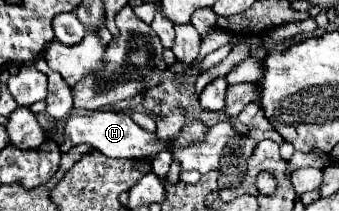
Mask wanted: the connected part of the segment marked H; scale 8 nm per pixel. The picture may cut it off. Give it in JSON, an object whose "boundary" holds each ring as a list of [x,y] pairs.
{"boundary":[[[94,111],[90,115],[72,115],[72,117],[66,119],[66,125],[64,125],[64,145],[60,145],[60,149],[68,151],[74,145],[88,143],[96,151],[100,151],[102,155],[112,157],[112,159],[138,159],[138,157],[144,157],[144,155],[154,155],[154,153],[160,153],[164,149],[170,149],[170,145],[190,145],[190,139],[202,139],[202,137],[206,137],[206,129],[208,127],[202,125],[200,121],[192,121],[176,137],[172,137],[166,143],[160,143],[156,139],[156,133],[144,131],[126,113]]]}

